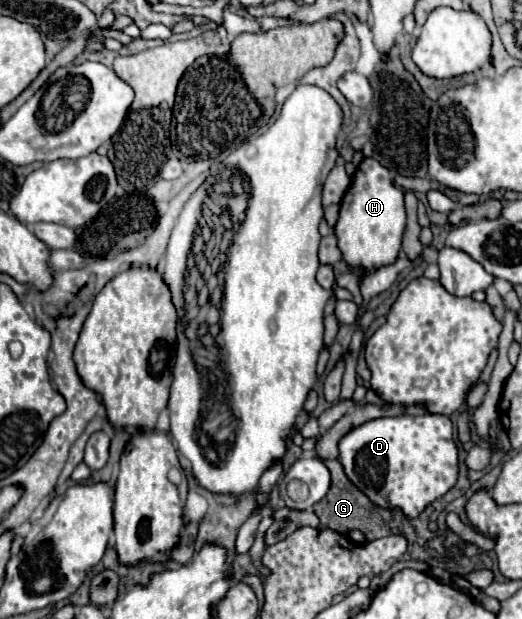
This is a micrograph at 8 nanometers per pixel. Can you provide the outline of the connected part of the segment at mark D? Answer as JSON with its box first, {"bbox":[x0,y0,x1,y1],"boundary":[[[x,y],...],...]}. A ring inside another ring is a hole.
{"bbox":[338,414,458,518],"boundary":[[[404,414],[370,420],[340,440],[338,460],[350,482],[374,504],[402,508],[408,518],[418,516],[458,480],[458,448],[452,440],[452,422],[444,414]]]}

